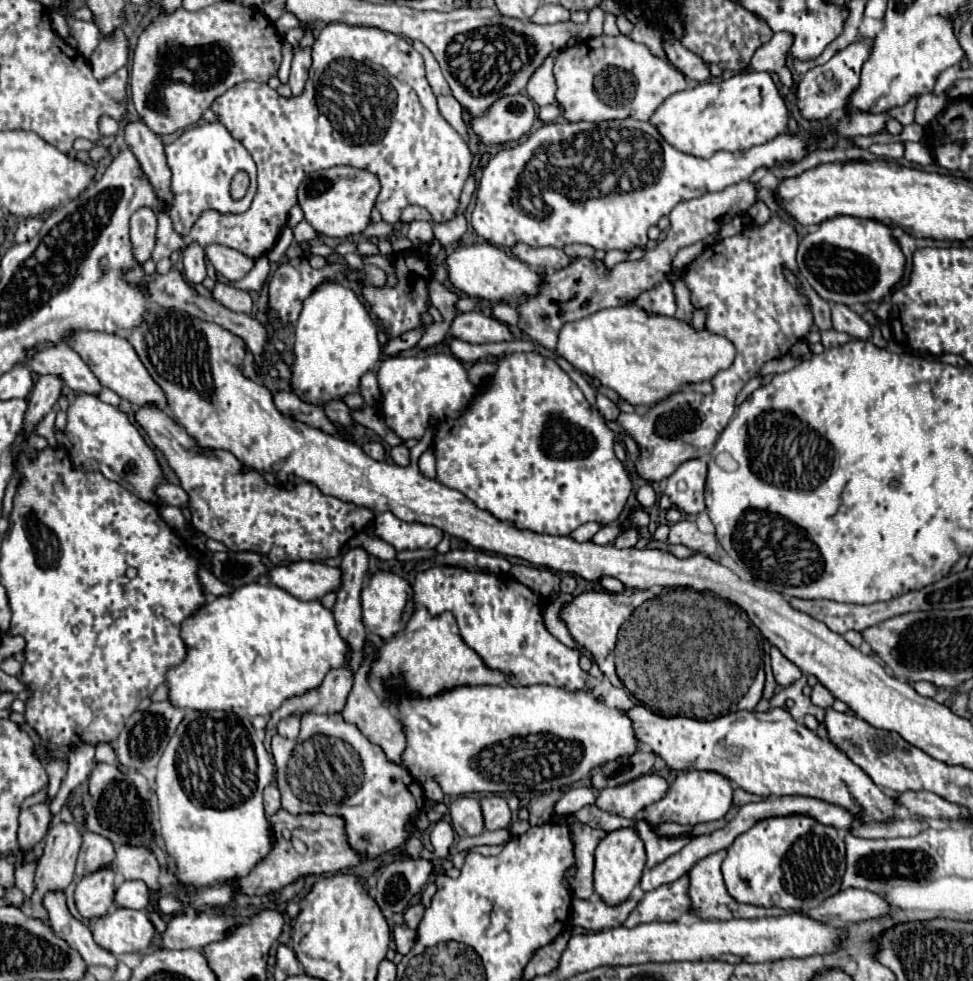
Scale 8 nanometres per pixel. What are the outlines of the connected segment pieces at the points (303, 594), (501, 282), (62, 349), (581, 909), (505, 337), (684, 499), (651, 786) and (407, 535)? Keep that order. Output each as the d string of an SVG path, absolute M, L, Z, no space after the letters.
M297 561L289 567L273 567L269 579L301 601L315 601L341 587L341 569L317 561Z
M477 243L469 247L459 247L453 253L449 253L443 261L447 267L447 277L449 283L471 295L471 297L481 297L489 301L521 301L527 295L535 295L539 289L539 275L519 259L507 255L505 251L497 249L491 243Z
M67 343L59 345L41 345L37 355L31 359L29 367L43 375L43 373L59 373L65 385L79 393L99 393L103 387L99 379L93 375L89 365L73 351Z
M599 895L591 899L573 899L571 905L571 925L581 925L587 931L603 931L623 925L627 915L637 907L637 901L629 897L619 905L607 905Z
M481 311L471 313L457 313L445 341L451 343L453 339L461 339L467 343L495 343L495 341L511 341L513 335L509 327L497 321L491 315Z
M685 461L669 479L665 493L671 497L675 507L681 507L689 515L697 515L705 511L703 491L705 491L705 477L707 477L707 463L699 461Z
M657 773L643 775L627 785L619 785L613 789L603 789L597 795L595 805L611 815L619 817L633 817L643 807L659 801L667 791L667 783Z
M391 511L379 513L375 517L375 533L379 533L379 539L391 543L397 551L435 549L443 537L443 531L439 527L423 523L405 523L397 519Z

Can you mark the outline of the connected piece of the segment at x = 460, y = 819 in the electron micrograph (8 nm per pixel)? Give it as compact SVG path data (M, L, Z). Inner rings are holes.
M459 797L451 803L449 807L451 813L451 825L455 827L455 831L459 833L459 837L469 835L481 835L483 829L483 815L479 813L479 801L473 797Z

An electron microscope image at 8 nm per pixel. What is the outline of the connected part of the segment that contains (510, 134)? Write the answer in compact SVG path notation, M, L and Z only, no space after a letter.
M517 93L495 101L483 117L473 117L473 129L483 145L503 145L519 141L521 135L529 133L535 119L537 111L533 101Z

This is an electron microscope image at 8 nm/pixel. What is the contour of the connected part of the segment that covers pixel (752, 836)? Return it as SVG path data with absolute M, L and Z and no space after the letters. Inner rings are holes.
M809 815L769 817L757 821L749 831L741 833L733 841L733 845L727 849L721 871L727 891L739 903L781 907L785 911L803 911L811 905L819 905L819 901L825 901L841 889L841 881L845 875L845 843L835 827L821 825Z

